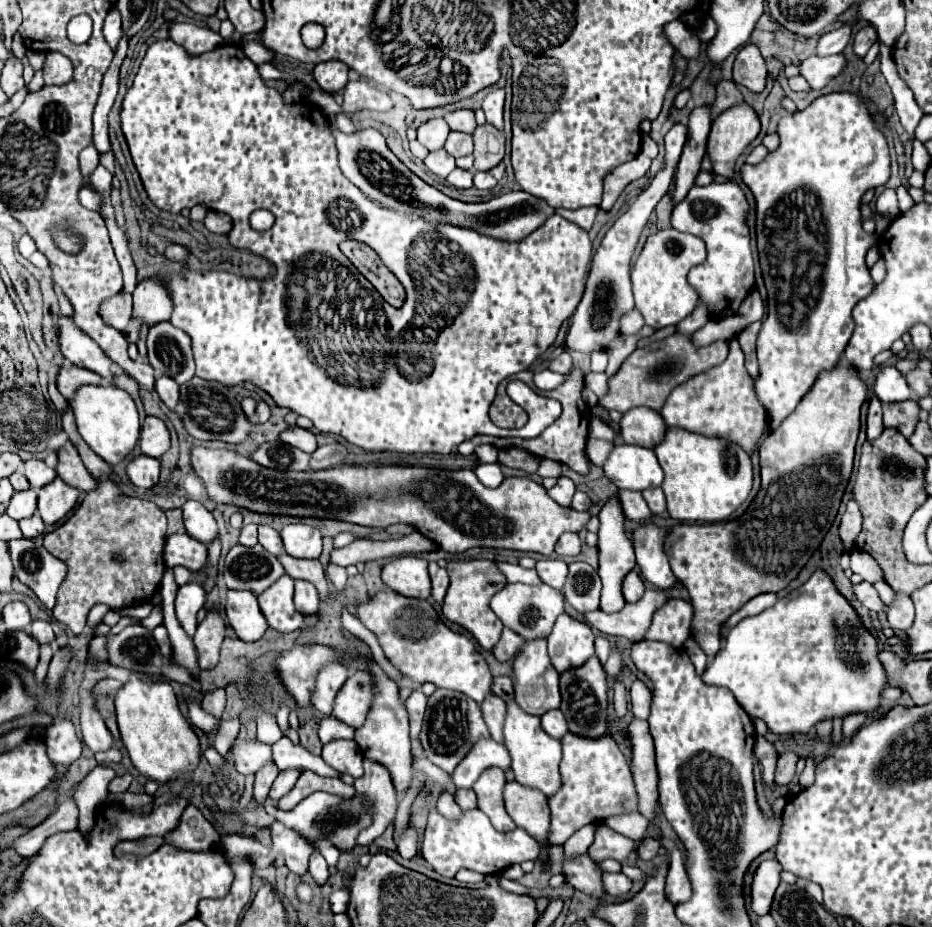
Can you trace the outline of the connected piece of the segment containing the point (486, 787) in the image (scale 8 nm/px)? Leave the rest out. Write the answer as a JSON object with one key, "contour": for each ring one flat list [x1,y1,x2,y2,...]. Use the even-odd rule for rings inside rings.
{"contour":[[489,768,479,776,479,780,473,786,479,810,483,810,489,816,491,824,499,832,511,832,515,828,515,822,509,818,503,802,505,784,507,784,505,772,501,768]]}

